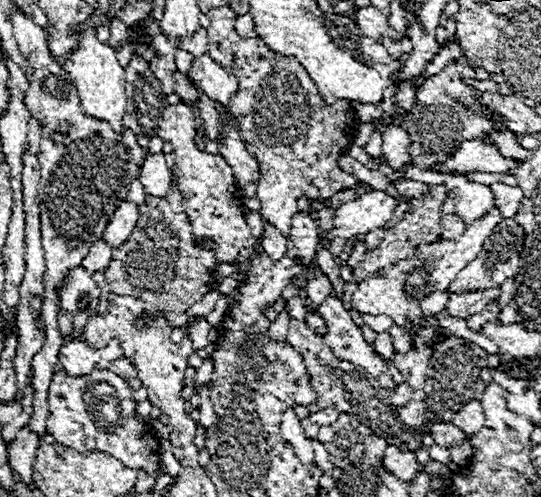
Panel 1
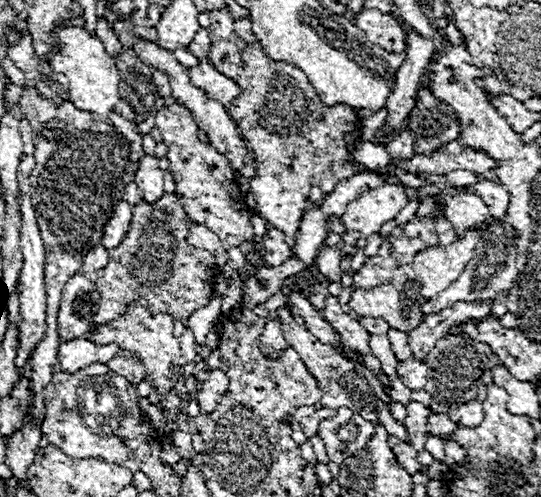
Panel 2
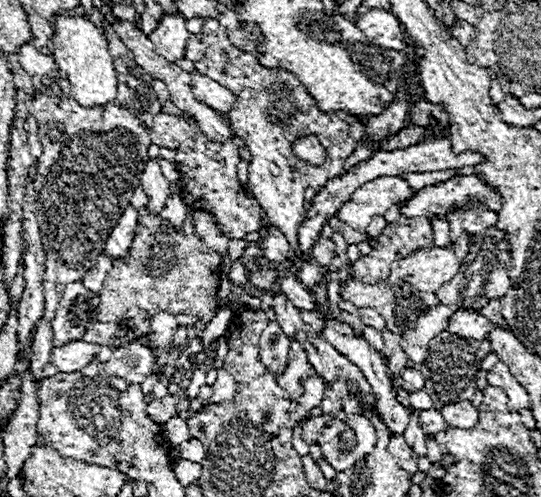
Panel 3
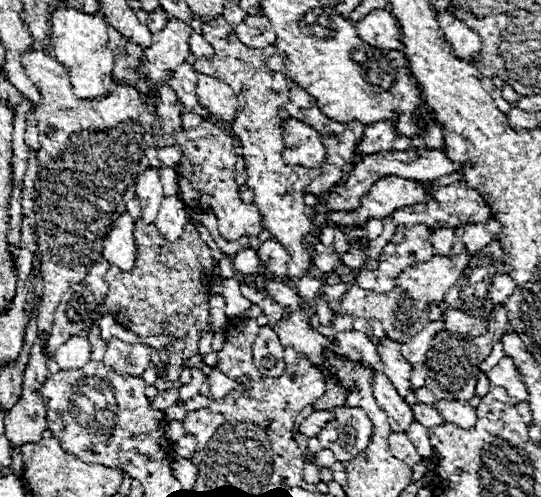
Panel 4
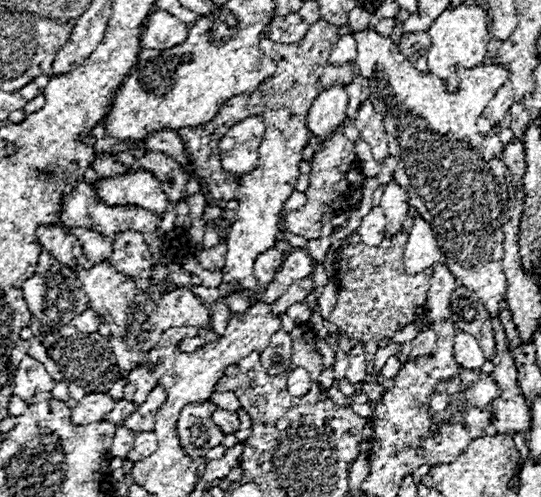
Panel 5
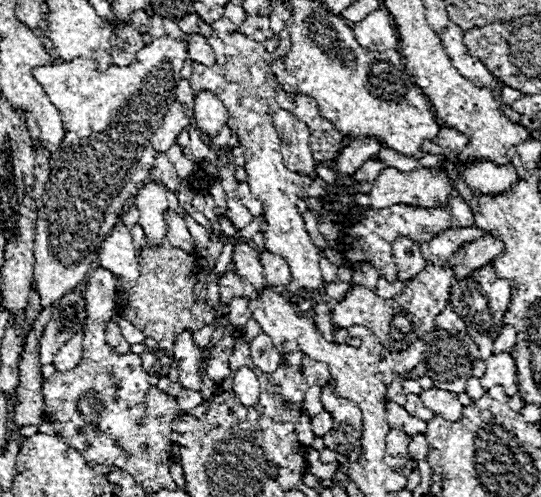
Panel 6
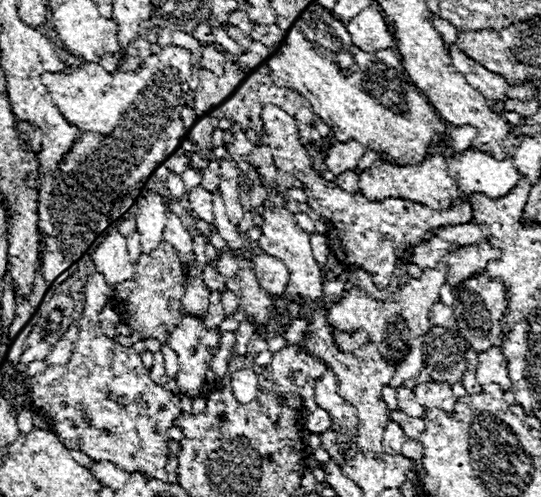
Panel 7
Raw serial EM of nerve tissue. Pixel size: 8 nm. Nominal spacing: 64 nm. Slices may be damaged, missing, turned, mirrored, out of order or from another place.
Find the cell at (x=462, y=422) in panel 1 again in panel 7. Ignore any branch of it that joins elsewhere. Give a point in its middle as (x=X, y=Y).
(x=432, y=396)

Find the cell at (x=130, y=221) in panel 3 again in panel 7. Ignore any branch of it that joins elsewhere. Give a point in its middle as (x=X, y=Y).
(x=112, y=259)

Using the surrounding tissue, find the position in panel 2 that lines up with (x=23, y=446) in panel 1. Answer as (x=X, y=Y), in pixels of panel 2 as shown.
(x=20, y=450)

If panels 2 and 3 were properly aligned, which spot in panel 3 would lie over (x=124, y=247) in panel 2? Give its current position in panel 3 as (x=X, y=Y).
(x=130, y=249)

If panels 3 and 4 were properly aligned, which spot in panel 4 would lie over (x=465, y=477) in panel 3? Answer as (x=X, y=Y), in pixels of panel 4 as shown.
(x=466, y=476)

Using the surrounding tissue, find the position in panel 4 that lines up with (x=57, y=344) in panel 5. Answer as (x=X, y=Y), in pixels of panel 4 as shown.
(x=478, y=342)

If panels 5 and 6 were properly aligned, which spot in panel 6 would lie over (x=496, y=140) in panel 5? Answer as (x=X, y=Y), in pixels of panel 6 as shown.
(x=43, y=138)

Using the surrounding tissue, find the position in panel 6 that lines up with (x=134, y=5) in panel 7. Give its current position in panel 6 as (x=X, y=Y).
(x=127, y=0)

